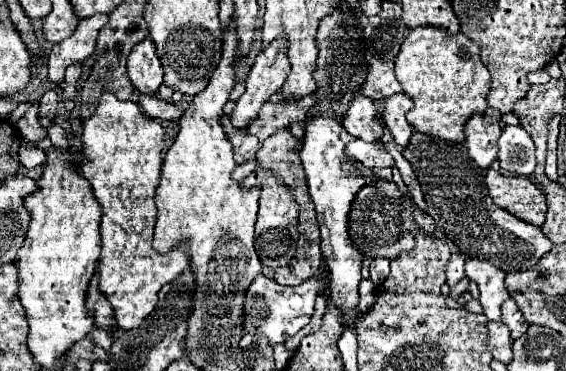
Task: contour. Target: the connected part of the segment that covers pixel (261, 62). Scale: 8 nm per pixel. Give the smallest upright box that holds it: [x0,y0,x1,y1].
[230,42,290,128]

